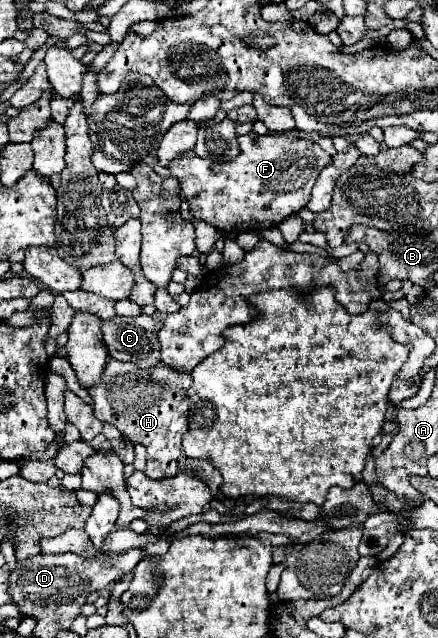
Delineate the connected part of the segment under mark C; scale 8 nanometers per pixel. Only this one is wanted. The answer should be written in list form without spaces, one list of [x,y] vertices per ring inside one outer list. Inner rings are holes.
[[[142,314],[138,318],[112,318],[102,322],[104,344],[112,358],[136,364],[142,370],[160,364],[160,342],[156,340],[156,320]]]

